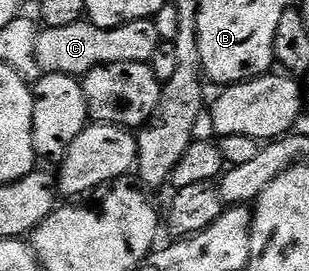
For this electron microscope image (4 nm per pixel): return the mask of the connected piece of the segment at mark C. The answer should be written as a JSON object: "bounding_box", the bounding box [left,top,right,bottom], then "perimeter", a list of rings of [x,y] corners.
{"bounding_box":[37,19,161,77],"perimeter":[[[138,19],[129,21],[120,27],[98,27],[90,21],[84,21],[77,25],[64,25],[62,29],[52,27],[40,30],[37,41],[37,61],[40,72],[48,75],[74,75],[82,77],[101,65],[113,65],[114,63],[150,63],[153,53],[157,53],[161,40],[157,33],[157,25],[154,19]]]}

